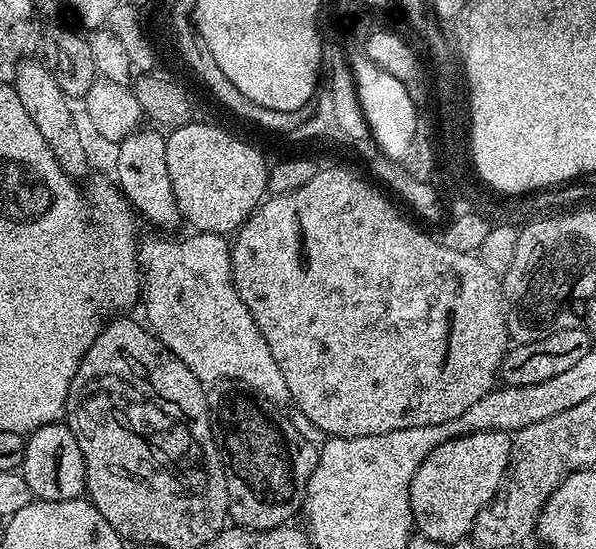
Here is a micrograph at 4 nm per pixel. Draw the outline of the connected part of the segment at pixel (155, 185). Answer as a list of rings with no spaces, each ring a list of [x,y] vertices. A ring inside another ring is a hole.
[[[139,128],[137,133],[117,142],[118,162],[114,165],[118,172],[116,185],[131,206],[155,225],[155,230],[174,229],[180,225],[182,213],[178,209],[176,195],[172,195],[172,179],[168,179],[168,163],[164,159],[166,139],[161,132],[158,134],[156,130],[146,128]]]

